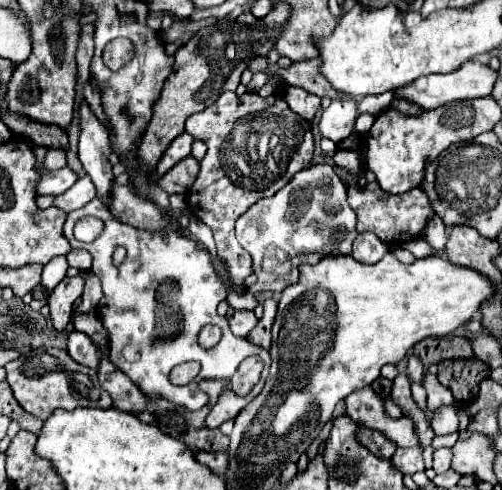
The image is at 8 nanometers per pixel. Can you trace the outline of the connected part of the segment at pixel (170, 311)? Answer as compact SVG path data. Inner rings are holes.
M92 199L82 209L76 209L68 213L68 219L64 223L64 235L70 241L72 247L86 249L94 257L92 273L98 275L102 283L102 299L98 303L98 313L102 317L104 327L110 333L110 359L112 363L122 369L136 387L140 387L146 395L162 395L168 401L182 405L186 409L202 409L206 403L206 395L200 395L198 383L202 379L220 379L224 383L230 381L238 365L246 357L260 357L264 363L262 377L258 381L258 387L264 387L264 381L268 377L270 367L270 353L264 351L258 345L252 345L250 341L236 337L226 317L220 317L216 313L216 307L222 299L226 299L226 289L216 279L214 267L210 263L210 255L194 243L194 239L182 239L182 235L174 235L174 231L138 231L136 227L126 227L124 223L116 221L106 203L100 199ZM82 217L98 217L104 221L102 233L92 243L82 243L74 239L74 225ZM122 245L126 247L128 255L122 265L112 265L112 253L114 249ZM158 315L160 321L172 321L172 333L160 335L158 331ZM204 325L218 325L222 329L222 339L212 349L202 349L198 345L198 331ZM126 345L140 347L140 359L138 361L126 361L122 355L122 349ZM186 361L200 361L202 371L200 375L186 387L176 387L168 381L168 373L172 367L186 363Z

